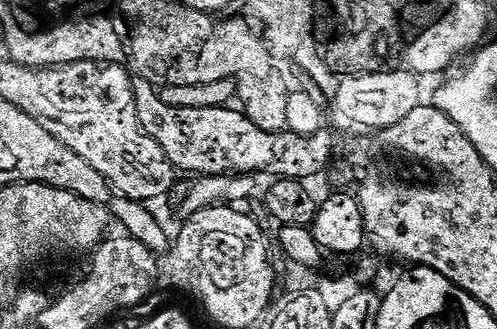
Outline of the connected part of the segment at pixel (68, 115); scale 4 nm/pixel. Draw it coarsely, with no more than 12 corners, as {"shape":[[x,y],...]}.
{"shape":[[121,64],[16,66],[62,121],[59,141],[121,197],[175,172],[141,130]]}

